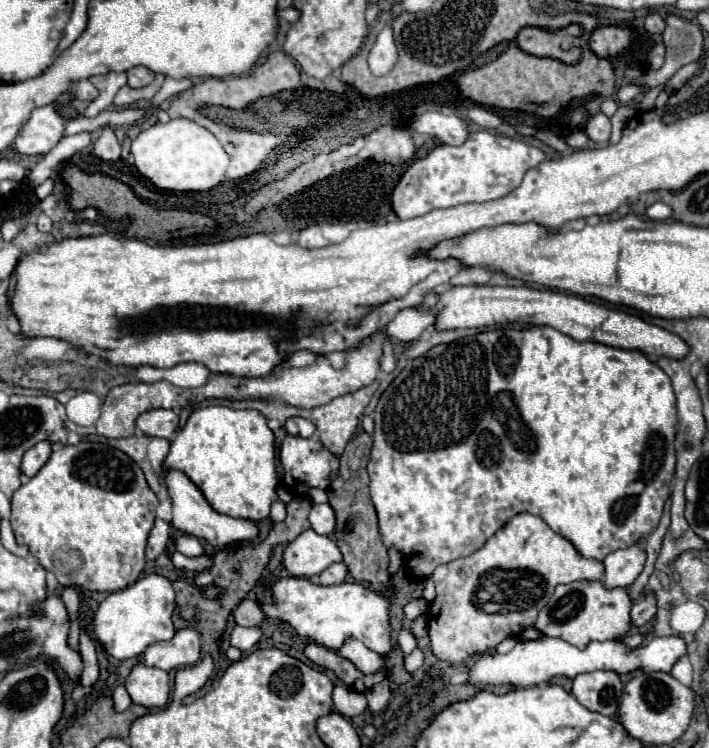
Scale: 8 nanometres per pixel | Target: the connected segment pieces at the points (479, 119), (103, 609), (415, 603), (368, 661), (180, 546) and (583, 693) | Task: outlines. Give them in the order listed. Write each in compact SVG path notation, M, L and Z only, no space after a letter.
M483 106L469 108L469 114L467 116L469 116L469 120L473 124L477 124L477 126L481 126L485 130L495 130L495 128L499 128L503 124L503 120L497 114L493 114L491 110L485 110Z
M149 574L125 590L109 594L91 618L91 636L117 660L139 656L149 644L173 638L173 616L175 596L173 584L159 574Z
M419 598L419 600L411 600L411 602L405 606L405 616L407 616L409 620L415 620L417 616L427 614L427 606L429 606L429 602L423 600L423 598Z
M353 638L343 644L343 648L339 650L339 654L341 654L343 658L351 660L361 672L367 672L367 674L379 672L379 668L385 666L385 662L381 660L379 654L371 652L365 644L361 644L361 642L353 640Z
M189 534L179 536L179 538L175 540L175 550L181 552L181 554L185 554L185 556L191 556L191 558L193 558L193 556L201 556L201 554L205 552L201 540L195 538L195 536L189 536Z
M595 670L573 678L573 696L585 708L611 716L619 708L623 684L617 672Z

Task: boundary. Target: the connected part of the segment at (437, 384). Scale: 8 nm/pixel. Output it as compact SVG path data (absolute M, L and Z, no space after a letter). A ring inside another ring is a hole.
M531 326L525 330L499 328L431 348L425 356L411 360L391 382L391 386L387 386L387 390L379 398L373 420L375 432L367 472L371 478L371 500L379 516L379 532L387 548L397 548L399 552L403 552L415 576L431 576L439 564L471 556L509 518L521 512L541 516L555 532L571 540L585 558L603 560L609 552L633 546L659 524L675 474L673 440L677 408L669 376L639 350L611 348L591 340L577 342L551 326Z

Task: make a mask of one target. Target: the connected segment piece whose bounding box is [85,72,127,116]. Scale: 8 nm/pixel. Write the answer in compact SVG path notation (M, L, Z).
M109 72L109 74L103 74L103 76L91 76L89 82L95 84L95 88L99 90L99 98L93 100L85 108L85 116L97 116L99 112L103 112L113 102L117 90L127 84L127 76L117 74L117 72Z

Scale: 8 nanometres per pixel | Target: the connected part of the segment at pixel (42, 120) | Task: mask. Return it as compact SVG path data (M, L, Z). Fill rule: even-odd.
M53 106L35 108L27 124L15 138L15 150L23 156L45 156L65 136L65 120Z

